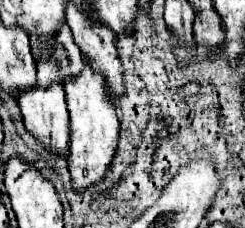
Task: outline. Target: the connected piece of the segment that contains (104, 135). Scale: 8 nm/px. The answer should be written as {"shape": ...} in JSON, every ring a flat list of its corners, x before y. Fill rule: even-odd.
{"shape":[[89,64,77,78,65,80,67,108,71,116,71,154,69,154,69,172,75,192,85,192,89,186,101,182,113,162,119,142,119,118,111,102,105,78,95,74]]}

